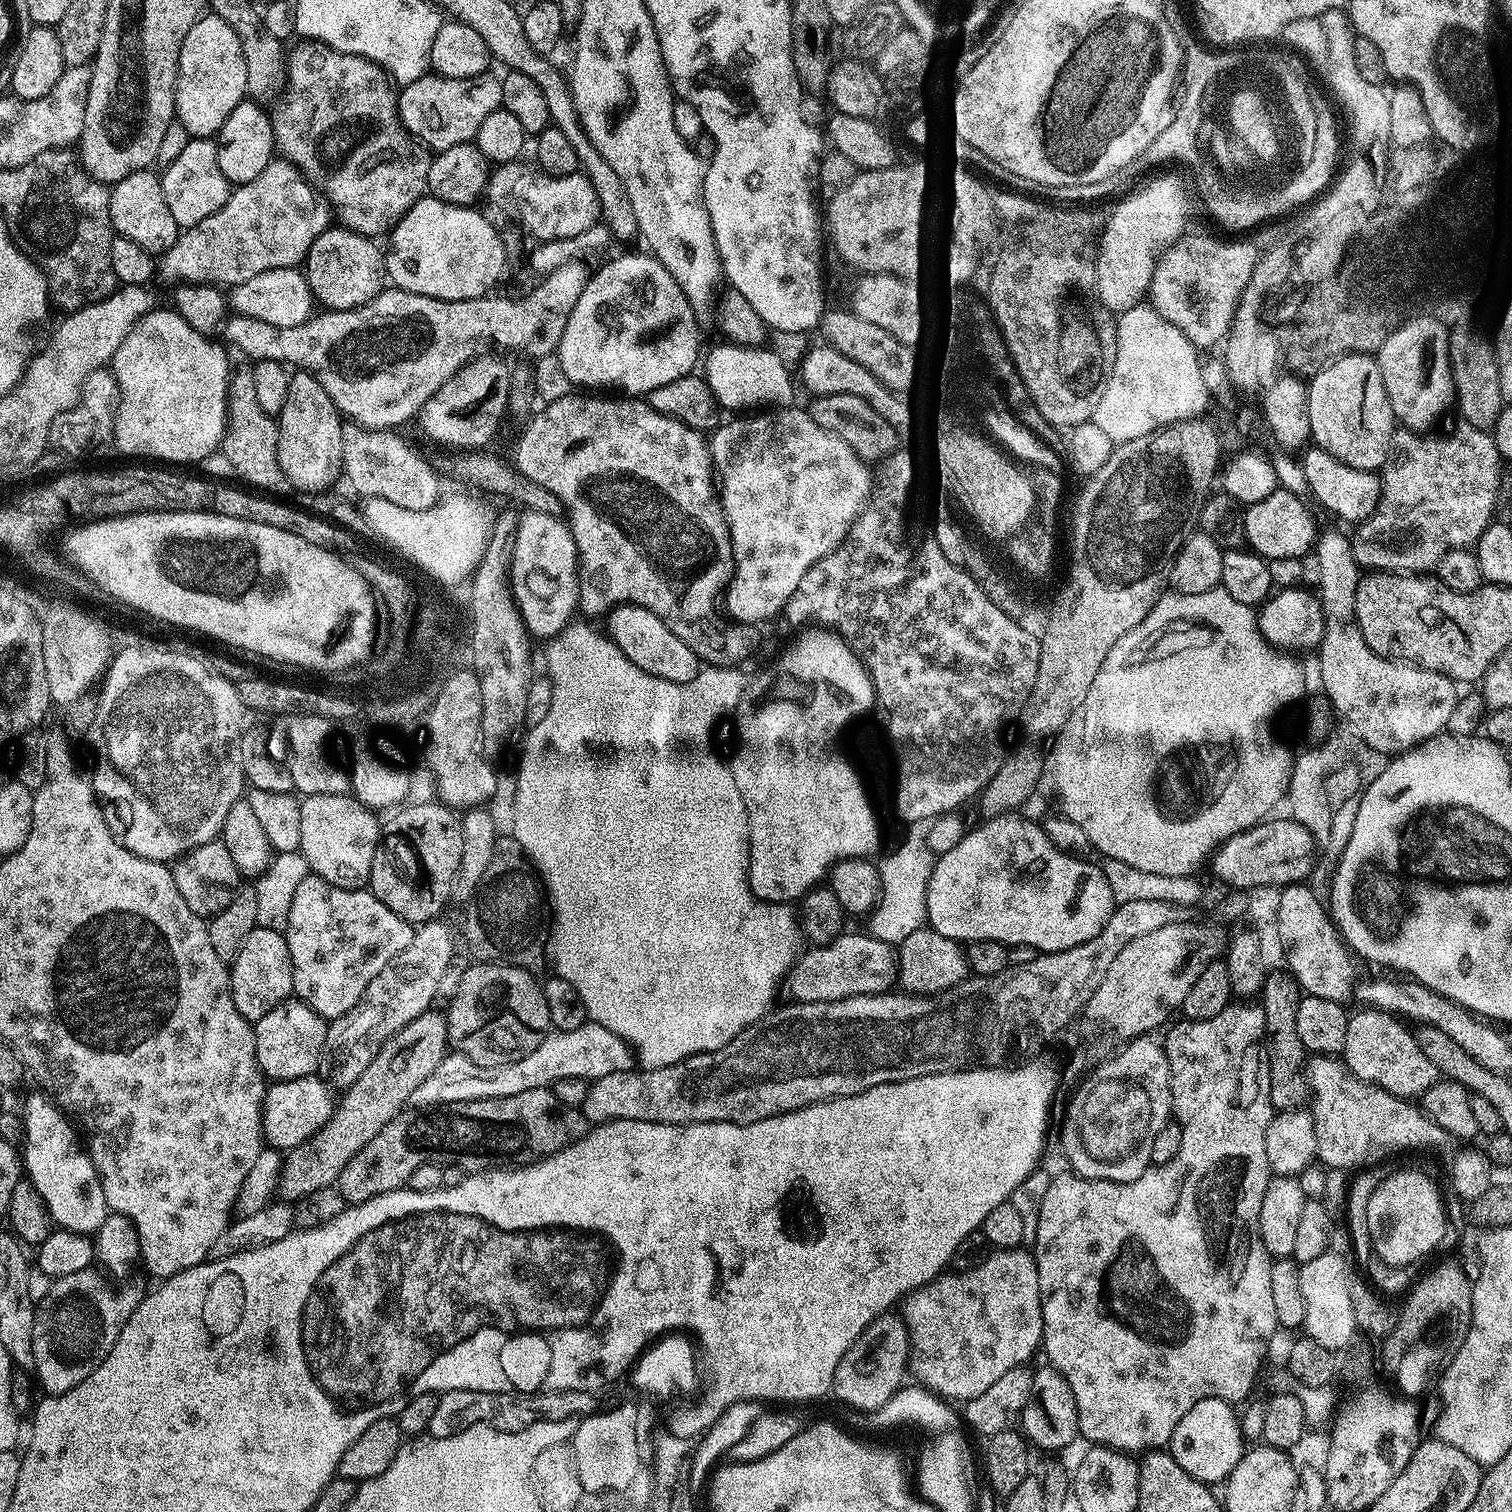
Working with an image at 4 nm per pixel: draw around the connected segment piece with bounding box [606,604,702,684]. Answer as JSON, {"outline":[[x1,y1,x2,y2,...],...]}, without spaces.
{"outline":[[618,604,607,613,607,635,620,648,638,670,646,670,654,678,666,678,666,682,694,682,698,678,702,667,702,661,696,657,694,650,670,630,664,622,650,610,638,607,637,604]]}

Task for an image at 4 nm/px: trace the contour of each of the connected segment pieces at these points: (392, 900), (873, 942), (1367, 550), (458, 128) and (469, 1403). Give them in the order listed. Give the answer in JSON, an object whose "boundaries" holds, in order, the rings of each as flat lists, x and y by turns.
{"boundaries":[[[388,823,383,825,382,832,383,848,374,858,367,887,378,894,387,908,398,914,398,918,410,925,419,926,437,919,449,903,450,896,436,896,436,892,432,892,432,876,428,876,428,864,424,864,424,856,420,856,416,840,412,840,408,832,392,832]],[[848,930,829,944,809,947,809,952,808,949,801,951,800,957,796,959,786,977,786,992,788,988,789,994,792,995,789,997,793,1001,805,1004,887,993,898,980,897,953,893,945,861,932]],[[1465,422,1458,423,1453,432,1444,432,1441,436,1432,436,1436,434,1421,434,1413,430,1400,430,1396,433,1394,441,1394,451,1392,459,1384,465,1382,475,1380,476,1380,504,1366,518,1364,523,1355,529,1356,536,1351,537,1354,558,1359,562,1361,569,1371,570,1372,572,1391,572,1393,574,1428,574,1436,567,1436,563,1446,554,1455,548,1472,548,1481,534,1487,530,1489,524,1493,523,1496,512,1496,503,1500,500,1500,468,1502,461,1498,454,1496,439,1492,436,1491,431,1476,428,1473,424]],[[425,74,399,89,396,109,405,132,409,132,433,153,450,150,455,144,475,141,478,126,495,108,502,105,502,86,492,74,474,78,446,78]],[[450,1390,438,1395,438,1406,430,1418,427,1435,449,1438,470,1426,489,1424,503,1432,521,1432,538,1422,558,1422,571,1416,586,1417,597,1411,596,1392,562,1390,561,1392,487,1392,486,1390]]]}

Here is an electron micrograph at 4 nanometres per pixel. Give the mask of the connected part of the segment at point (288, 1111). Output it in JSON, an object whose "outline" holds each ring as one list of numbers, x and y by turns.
{"outline":[[316,1074,269,1083,262,1110,264,1140,277,1150,291,1150,302,1146,302,1142,318,1134,318,1130,326,1126,326,1122,335,1112,337,1101,334,1098,332,1100,332,1093,334,1092,329,1081]]}

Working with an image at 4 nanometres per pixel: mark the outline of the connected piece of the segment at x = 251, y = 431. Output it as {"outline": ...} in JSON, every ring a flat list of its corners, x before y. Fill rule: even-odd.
{"outline":[[248,366,237,372,235,369,228,381,228,430,224,434,222,452,228,455,229,466,245,480,241,480,245,485,256,490,268,490,271,484,281,483,282,461,277,455,274,420,262,410,262,406,258,406,258,398,254,398,254,378],[247,436,260,436,260,440,244,440]]}

